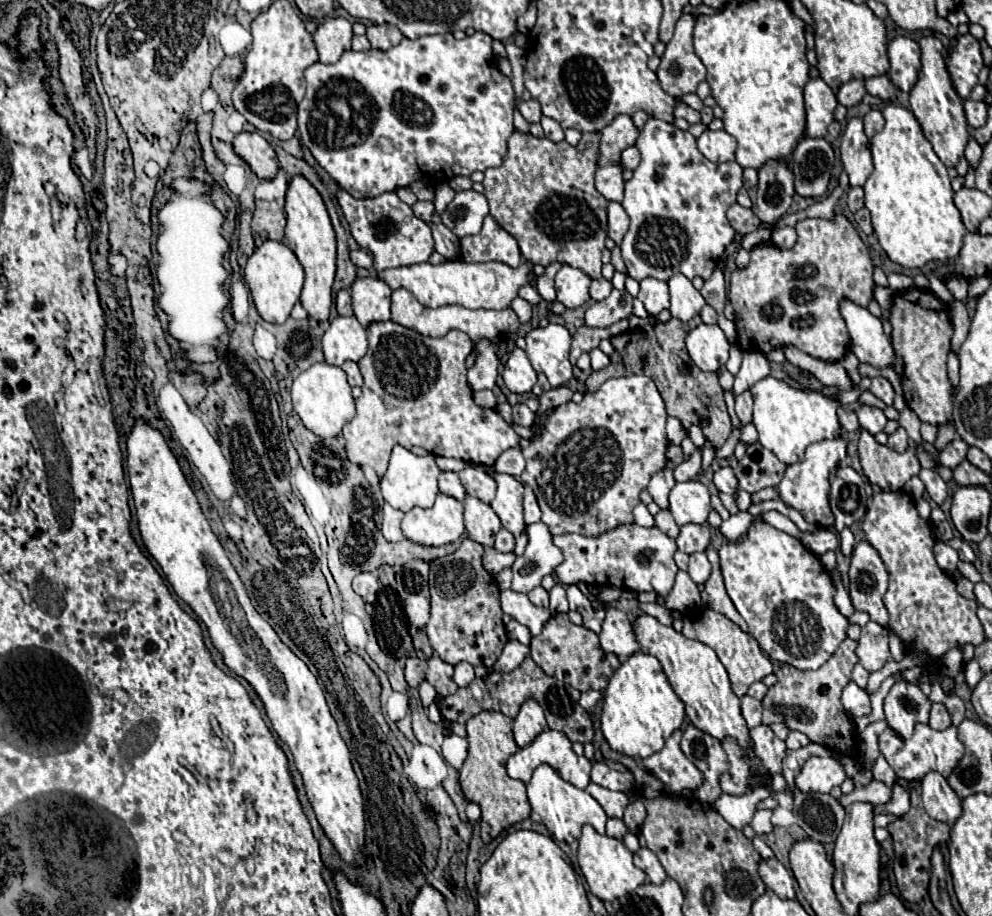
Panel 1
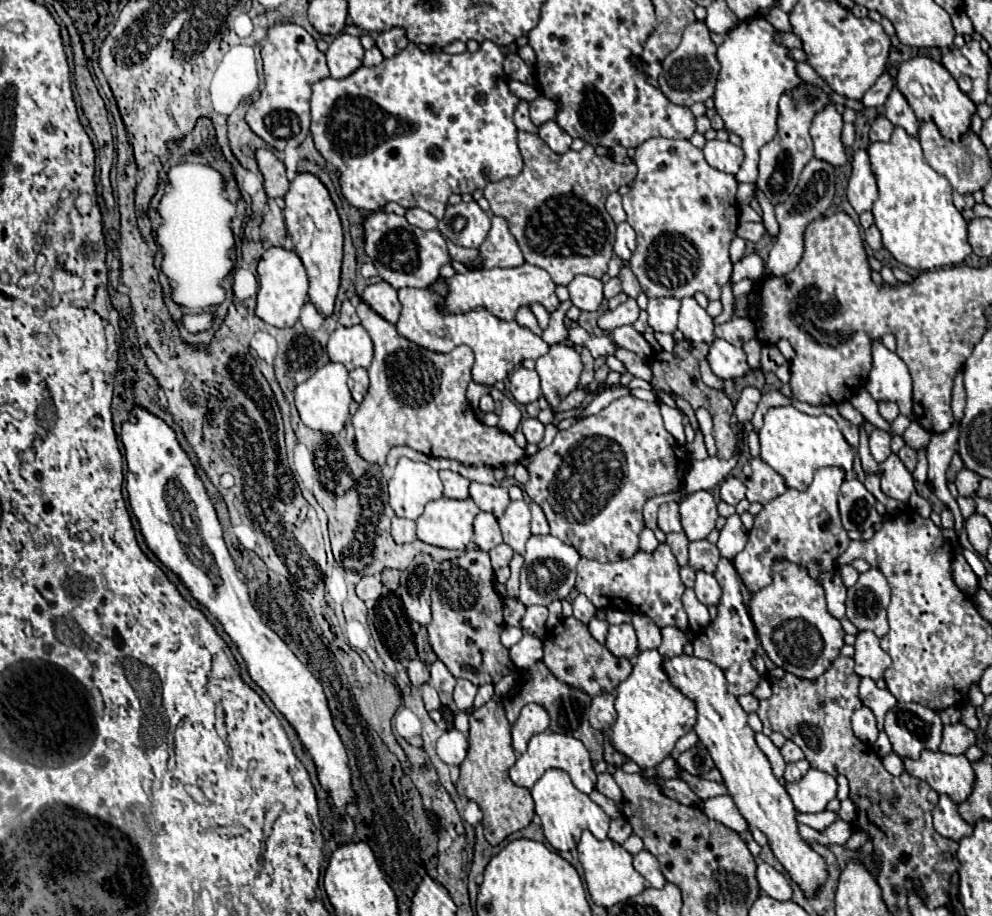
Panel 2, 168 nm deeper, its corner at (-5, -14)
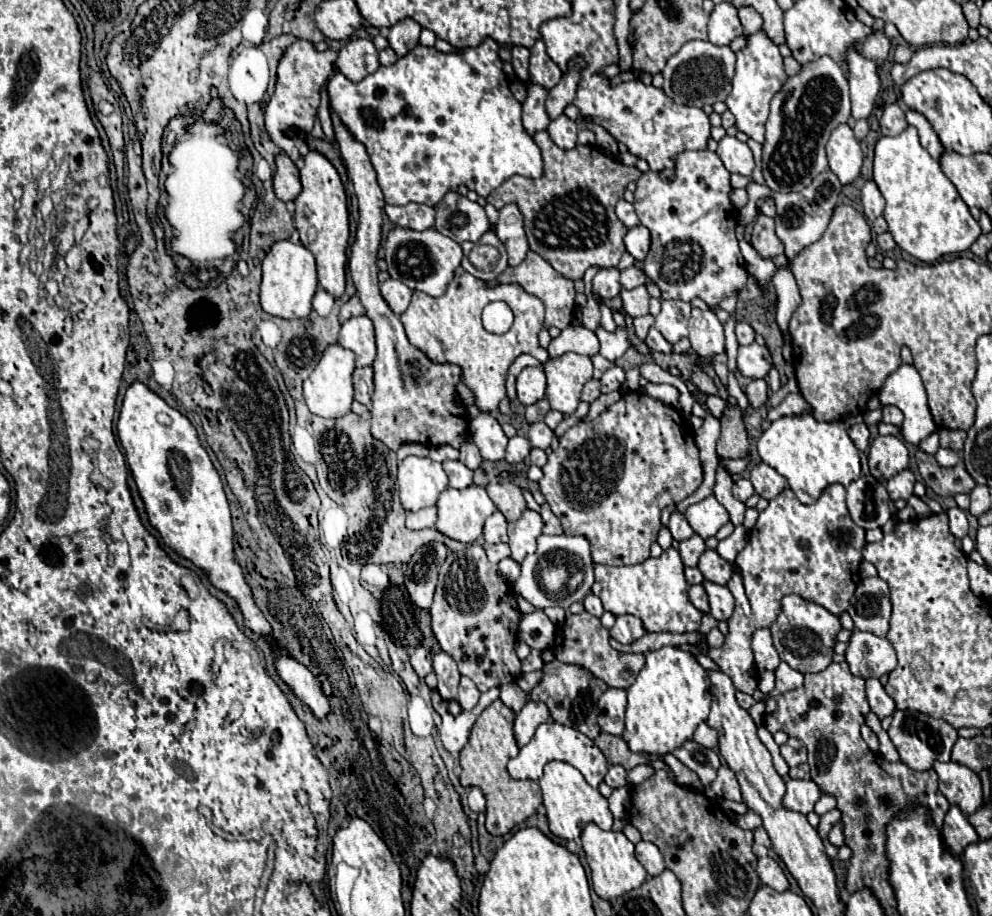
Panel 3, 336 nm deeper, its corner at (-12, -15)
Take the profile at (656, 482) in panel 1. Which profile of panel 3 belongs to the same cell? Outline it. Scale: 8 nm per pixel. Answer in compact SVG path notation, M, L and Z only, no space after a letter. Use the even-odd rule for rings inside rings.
M671 513L671 521L669 521L669 531L673 535L675 541L685 541L685 539L691 539L691 535L695 533L691 529L691 525L687 523L685 515L683 513Z

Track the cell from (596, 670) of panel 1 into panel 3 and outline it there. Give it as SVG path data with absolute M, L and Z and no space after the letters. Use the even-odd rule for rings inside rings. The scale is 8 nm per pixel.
M583 611L579 615L567 615L563 627L557 631L551 651L553 651L555 659L559 659L563 663L581 665L581 667L589 669L595 677L603 679L609 687L619 687L619 689L627 689L645 665L645 657L639 653L615 651L609 645L609 631L601 625L601 621L595 615L591 615L587 611Z

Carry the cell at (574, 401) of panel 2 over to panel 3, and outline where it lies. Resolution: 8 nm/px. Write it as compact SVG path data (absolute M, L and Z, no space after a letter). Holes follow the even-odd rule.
M591 379L585 383L583 387L583 393L581 393L581 401L587 401L587 403L593 403L597 397L599 397L599 391L601 389L601 383L597 379Z

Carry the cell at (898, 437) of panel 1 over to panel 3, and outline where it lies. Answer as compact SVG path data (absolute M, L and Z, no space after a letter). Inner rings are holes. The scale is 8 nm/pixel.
M917 451L917 465L919 473L927 487L931 487L941 497L953 497L957 493L971 493L975 487L973 477L965 471L963 463L957 463L955 467L939 467L933 455Z

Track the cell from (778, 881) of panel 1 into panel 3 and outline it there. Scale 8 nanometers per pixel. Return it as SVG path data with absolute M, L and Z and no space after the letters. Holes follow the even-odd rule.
M759 857L757 873L759 873L759 879L765 885L773 887L775 891L787 891L787 887L789 887L787 877L785 877L783 869L777 865L775 859L771 859L771 857Z

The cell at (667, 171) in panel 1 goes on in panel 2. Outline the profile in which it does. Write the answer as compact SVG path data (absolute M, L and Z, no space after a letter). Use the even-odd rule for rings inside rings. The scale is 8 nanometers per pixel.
M650 138L636 148L638 176L624 200L628 224L638 236L638 246L628 260L648 298L674 296L678 300L704 292L708 300L720 298L720 288L730 280L730 242L738 228L738 182L732 174L714 170L690 140Z

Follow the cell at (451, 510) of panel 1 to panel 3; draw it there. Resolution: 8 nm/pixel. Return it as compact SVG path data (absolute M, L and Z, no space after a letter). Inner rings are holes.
M471 485L465 489L447 487L437 501L437 531L461 543L473 543L483 535L485 519L497 511L485 487Z

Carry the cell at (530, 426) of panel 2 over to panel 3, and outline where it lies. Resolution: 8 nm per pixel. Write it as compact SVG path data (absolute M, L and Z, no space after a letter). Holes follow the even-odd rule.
M533 423L527 435L531 447L539 447L539 449L547 449L551 445L553 439L553 431L545 425L545 423Z

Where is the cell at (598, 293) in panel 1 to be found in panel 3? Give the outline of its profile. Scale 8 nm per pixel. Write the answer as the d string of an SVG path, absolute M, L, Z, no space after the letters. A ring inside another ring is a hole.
M635 265L627 267L625 271L621 271L621 285L623 285L623 289L639 287L639 285L643 285L645 281L647 281L645 271L643 271L643 269L639 269L639 267L635 267Z

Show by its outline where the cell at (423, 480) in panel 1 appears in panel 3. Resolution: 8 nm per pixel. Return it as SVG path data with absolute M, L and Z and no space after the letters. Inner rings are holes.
M405 457L397 473L401 503L407 511L419 511L437 503L439 493L447 487L447 475L441 463L429 457Z

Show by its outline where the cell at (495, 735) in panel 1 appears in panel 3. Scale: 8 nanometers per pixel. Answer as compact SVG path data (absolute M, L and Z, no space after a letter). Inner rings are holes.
M497 699L491 703L475 721L469 741L459 753L461 763L461 785L463 787L479 787L487 799L487 831L491 835L507 835L513 827L523 823L527 817L537 813L537 807L542 804L541 789L537 781L517 781L507 773L507 761L519 753L513 735L513 721L515 713Z

